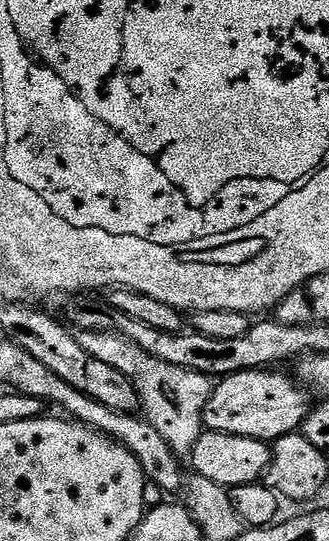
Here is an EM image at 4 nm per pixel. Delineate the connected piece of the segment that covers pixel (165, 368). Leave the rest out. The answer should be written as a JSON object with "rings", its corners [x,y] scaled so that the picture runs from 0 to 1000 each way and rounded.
{"rings":[[[365,617],[243,619],[252,643],[289,658],[289,665],[313,665],[313,673],[337,673],[337,680],[362,680],[404,704],[404,715],[429,736],[435,771],[468,787],[483,806],[502,808],[508,821],[535,830],[541,841],[584,841],[605,806],[623,786],[623,756],[629,739],[647,728],[650,701],[632,691],[608,691],[568,680],[532,680],[532,673],[508,673],[413,640],[407,632],[374,628]]]}

